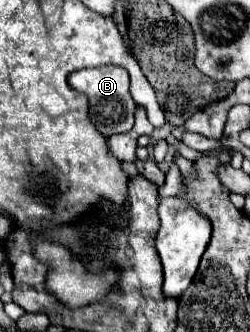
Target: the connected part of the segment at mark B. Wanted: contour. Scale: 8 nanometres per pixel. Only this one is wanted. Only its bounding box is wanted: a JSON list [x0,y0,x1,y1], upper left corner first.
[69,66,137,136]

